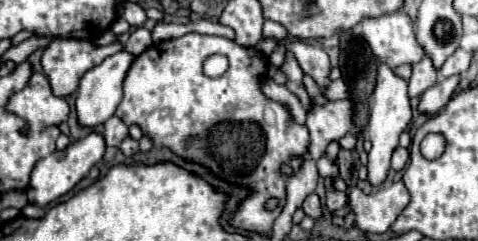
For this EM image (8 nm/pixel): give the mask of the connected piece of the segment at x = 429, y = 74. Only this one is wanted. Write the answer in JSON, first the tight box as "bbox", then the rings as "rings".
{"bbox":[409,56,437,98],"rings":[[[423,56],[421,62],[413,64],[413,76],[409,78],[409,98],[419,98],[427,88],[437,84],[437,70],[429,56]]]}

